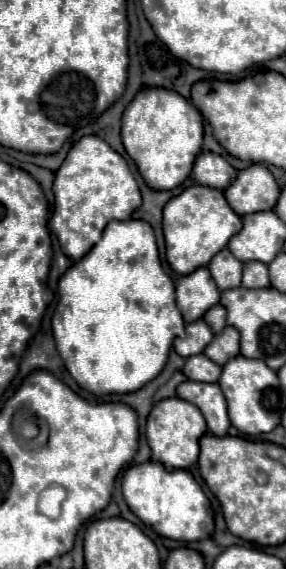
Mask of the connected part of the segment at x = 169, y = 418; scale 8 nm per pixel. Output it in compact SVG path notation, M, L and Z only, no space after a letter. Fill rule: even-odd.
M178 397L162 399L154 405L154 409L148 415L146 425L146 439L152 449L152 459L160 461L166 469L190 469L198 461L198 441L206 433L206 421L196 409L196 405L188 401L180 401Z

